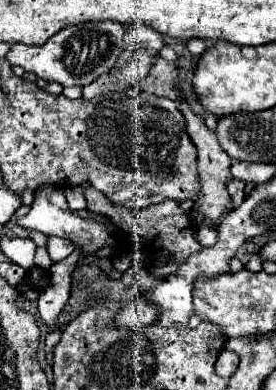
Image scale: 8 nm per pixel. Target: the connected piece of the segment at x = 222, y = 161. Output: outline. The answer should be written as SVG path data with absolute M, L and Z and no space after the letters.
M178 77L178 79L176 79L176 91L178 91L180 111L182 111L184 119L186 119L186 131L188 131L190 139L194 141L194 145L196 145L196 149L198 149L200 193L198 193L198 199L196 199L196 203L194 203L194 211L200 213L200 217L202 217L204 221L216 221L216 223L220 223L220 219L224 217L224 213L228 211L228 207L230 207L230 203L232 203L232 195L228 193L228 187L226 187L228 180L231 178L230 168L232 159L226 157L226 153L222 153L222 149L220 149L220 145L218 145L218 141L216 141L214 131L210 131L210 129L206 127L204 119L192 111L192 105L188 103L186 95L182 93L180 83L182 83L182 79Z

